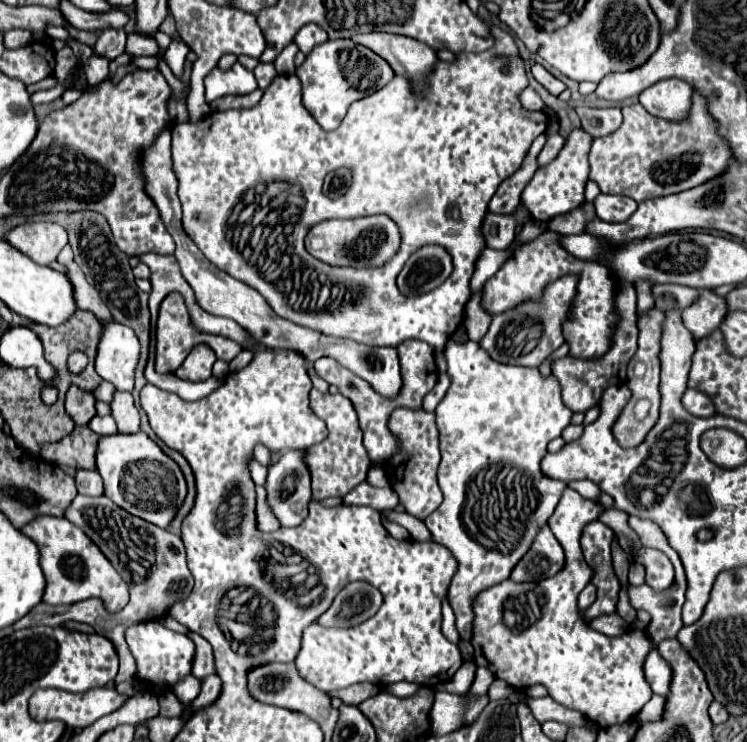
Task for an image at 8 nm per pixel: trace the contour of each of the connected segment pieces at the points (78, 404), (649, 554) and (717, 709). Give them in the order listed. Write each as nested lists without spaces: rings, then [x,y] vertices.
[[[71,385],[67,391],[65,409],[69,417],[75,421],[75,425],[89,425],[91,417],[95,417],[95,397],[93,393],[81,391],[79,387]]]
[[[639,549],[633,557],[639,563],[639,555],[643,555],[643,563],[647,569],[645,583],[651,585],[655,591],[669,589],[675,583],[675,569],[669,557],[657,549]]]
[[[717,701],[709,707],[709,717],[711,717],[713,725],[721,725],[721,723],[725,723],[725,721],[729,719],[729,715],[727,715],[725,707],[723,707],[721,703],[717,703]]]

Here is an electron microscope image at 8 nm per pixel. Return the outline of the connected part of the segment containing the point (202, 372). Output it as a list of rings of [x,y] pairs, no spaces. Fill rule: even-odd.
[[[197,345],[187,355],[187,361],[175,371],[177,377],[187,381],[205,381],[211,377],[211,367],[215,363],[215,353],[211,353],[209,345]]]

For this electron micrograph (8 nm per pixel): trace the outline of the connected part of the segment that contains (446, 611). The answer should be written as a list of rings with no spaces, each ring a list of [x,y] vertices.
[[[445,599],[443,601],[443,621],[441,621],[441,631],[443,631],[443,635],[451,641],[451,643],[455,643],[455,645],[459,645],[459,635],[457,635],[457,629],[455,629],[455,617],[453,617],[453,609],[449,607],[449,601]]]

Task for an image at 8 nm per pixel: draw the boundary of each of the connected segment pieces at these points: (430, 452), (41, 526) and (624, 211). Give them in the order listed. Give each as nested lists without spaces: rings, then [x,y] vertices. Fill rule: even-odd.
[[[395,409],[389,421],[391,431],[401,439],[403,447],[399,451],[401,457],[395,457],[395,463],[387,463],[387,475],[391,481],[391,487],[401,499],[401,507],[415,515],[417,519],[425,519],[429,513],[433,513],[441,505],[441,489],[437,485],[437,469],[439,469],[439,437],[435,427],[435,415],[425,413],[423,409],[411,411],[411,409]]]
[[[39,517],[37,521],[27,523],[23,529],[31,537],[41,553],[41,569],[47,579],[43,601],[49,605],[73,605],[77,601],[99,597],[111,611],[119,611],[129,601],[127,583],[119,577],[115,567],[107,557],[97,549],[97,545],[71,521],[65,517]]]
[[[599,193],[595,197],[595,211],[601,221],[627,221],[637,209],[637,201],[631,201],[629,197],[619,197],[619,195],[605,195]]]

